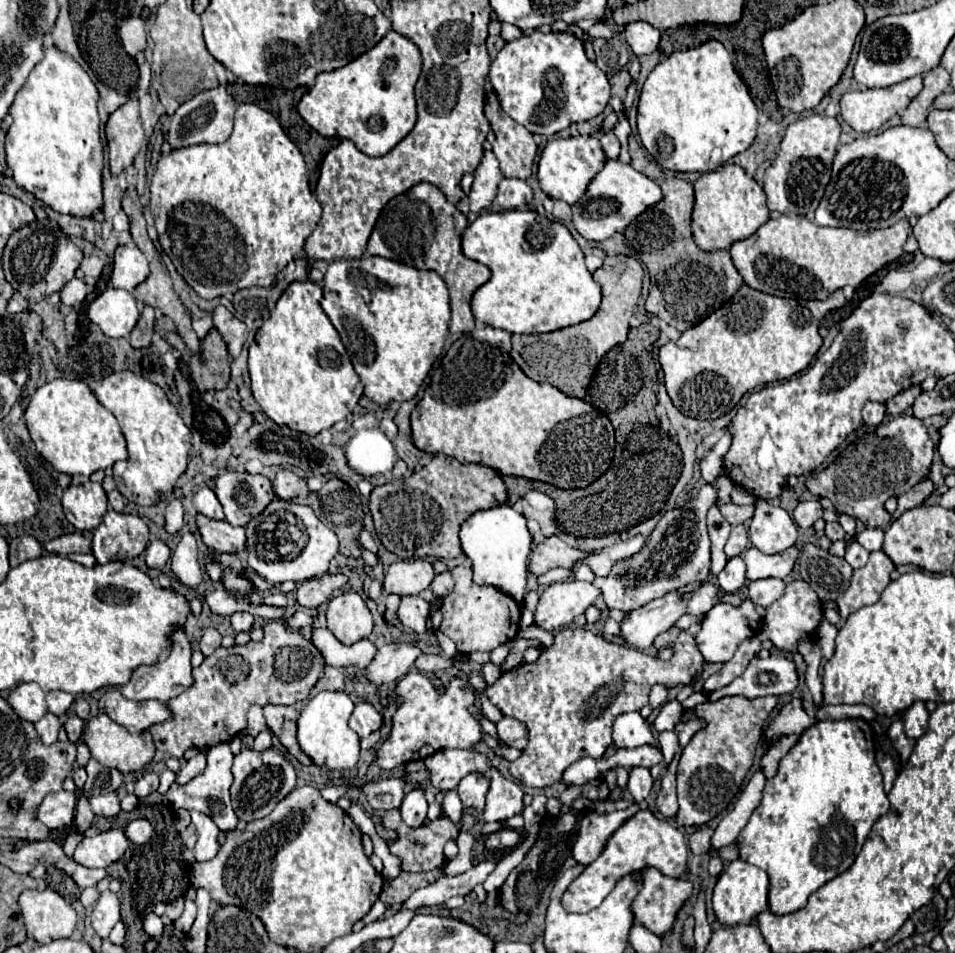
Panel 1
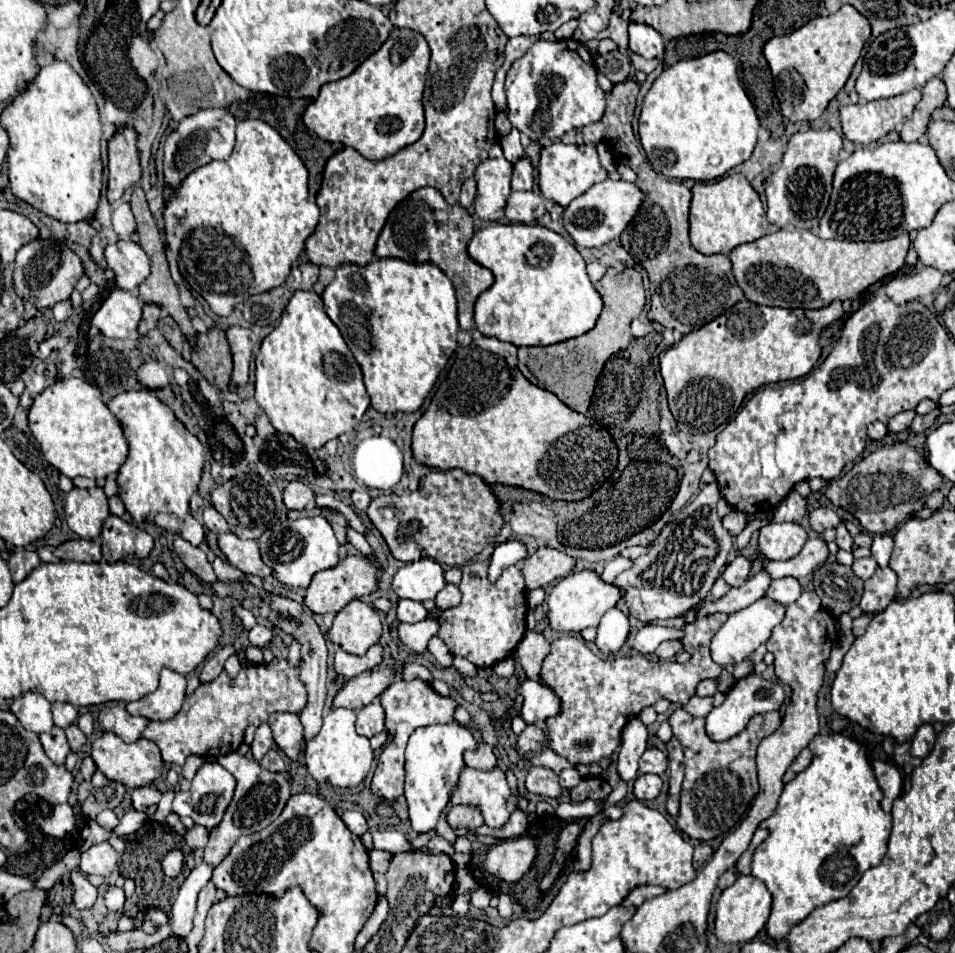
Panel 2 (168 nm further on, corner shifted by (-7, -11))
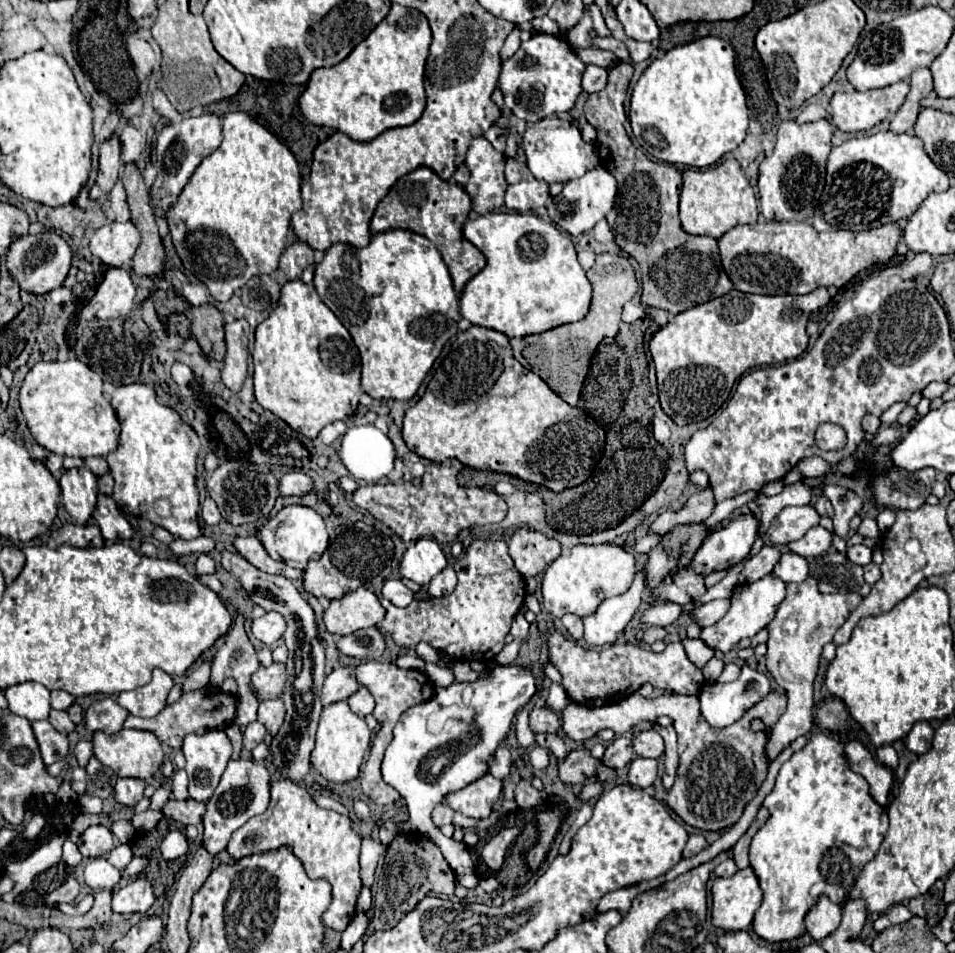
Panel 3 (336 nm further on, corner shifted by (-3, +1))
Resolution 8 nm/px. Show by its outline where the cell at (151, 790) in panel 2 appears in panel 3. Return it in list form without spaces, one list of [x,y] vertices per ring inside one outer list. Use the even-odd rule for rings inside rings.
[[[119,778],[115,784],[115,800],[123,806],[135,806],[143,798],[145,782],[137,778]]]

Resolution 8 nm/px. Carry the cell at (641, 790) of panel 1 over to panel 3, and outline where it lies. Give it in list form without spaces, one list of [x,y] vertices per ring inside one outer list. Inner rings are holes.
[[[635,758],[629,764],[629,784],[637,788],[649,788],[657,778],[657,760],[653,758]]]

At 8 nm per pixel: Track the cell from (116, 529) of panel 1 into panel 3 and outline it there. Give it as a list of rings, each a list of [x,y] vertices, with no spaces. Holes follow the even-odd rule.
[[[97,496],[97,504],[95,504],[95,512],[93,512],[95,522],[99,524],[103,538],[111,540],[111,542],[119,542],[119,540],[127,540],[133,536],[133,528],[131,524],[125,520],[125,516],[119,512],[117,504],[113,502],[111,496]]]

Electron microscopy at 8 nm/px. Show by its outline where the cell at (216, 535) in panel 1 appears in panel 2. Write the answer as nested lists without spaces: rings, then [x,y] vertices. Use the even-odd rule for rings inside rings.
[[[223,532],[219,534],[217,544],[225,554],[227,562],[237,566],[245,574],[253,574],[259,578],[265,578],[271,574],[271,568],[267,568],[259,556],[257,540],[243,540],[243,538],[237,538],[233,532]]]

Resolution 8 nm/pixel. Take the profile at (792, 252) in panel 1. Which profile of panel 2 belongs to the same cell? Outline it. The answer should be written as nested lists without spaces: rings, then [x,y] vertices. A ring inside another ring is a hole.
[[[791,224],[785,228],[771,225],[774,227],[773,234],[741,244],[729,256],[735,280],[745,292],[745,298],[765,306],[817,310],[835,300],[855,300],[871,284],[897,272],[905,264],[911,244],[907,232],[891,240],[857,242],[823,240],[809,230],[795,230]]]

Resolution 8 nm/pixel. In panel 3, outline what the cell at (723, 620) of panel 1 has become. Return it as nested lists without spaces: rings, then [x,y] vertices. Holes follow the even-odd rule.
[[[773,572],[763,576],[761,580],[757,582],[751,582],[751,584],[739,584],[735,590],[733,590],[733,596],[731,596],[731,608],[729,612],[719,620],[715,622],[713,626],[707,626],[701,630],[701,640],[713,648],[713,650],[719,650],[723,654],[727,654],[735,644],[739,644],[739,640],[743,638],[753,638],[759,630],[763,630],[775,616],[779,604],[783,602],[785,598],[785,582],[779,580],[779,576],[775,576]]]

